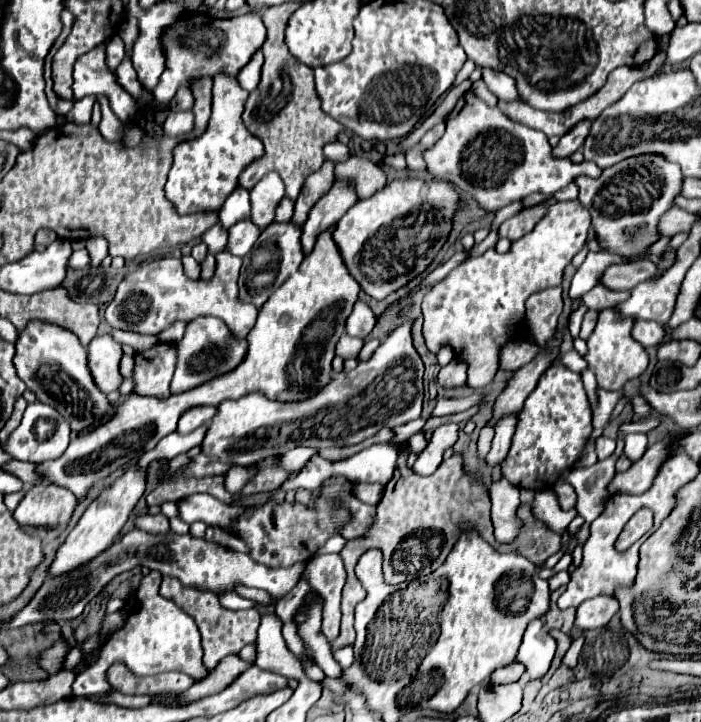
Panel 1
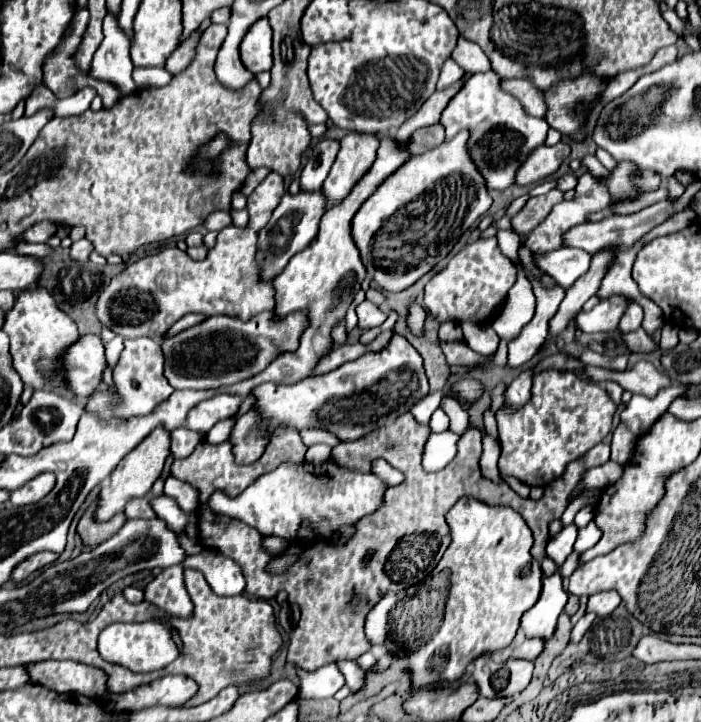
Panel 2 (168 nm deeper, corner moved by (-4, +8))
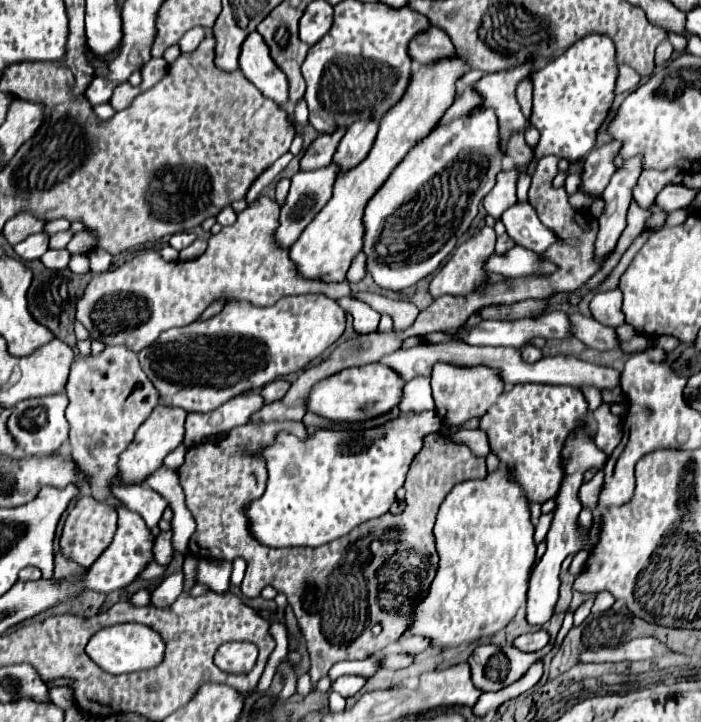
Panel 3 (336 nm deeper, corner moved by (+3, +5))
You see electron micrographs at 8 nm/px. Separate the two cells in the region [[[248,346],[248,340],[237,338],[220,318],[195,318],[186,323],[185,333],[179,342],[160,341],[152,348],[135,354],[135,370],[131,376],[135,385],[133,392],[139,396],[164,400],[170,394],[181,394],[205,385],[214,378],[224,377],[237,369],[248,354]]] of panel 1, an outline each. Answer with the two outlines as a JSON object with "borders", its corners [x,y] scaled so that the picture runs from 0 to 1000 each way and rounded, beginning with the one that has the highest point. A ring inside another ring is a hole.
{"borders":[[[[292,438],[267,446],[264,461],[255,474],[251,474],[252,501],[243,530],[244,546],[267,543],[304,528],[305,524],[331,517],[348,500],[354,479],[354,471],[338,468],[314,440]]],[[[231,474],[211,485],[195,488],[191,494],[190,543],[234,554],[244,546],[243,530],[252,501],[251,475]]]]}

